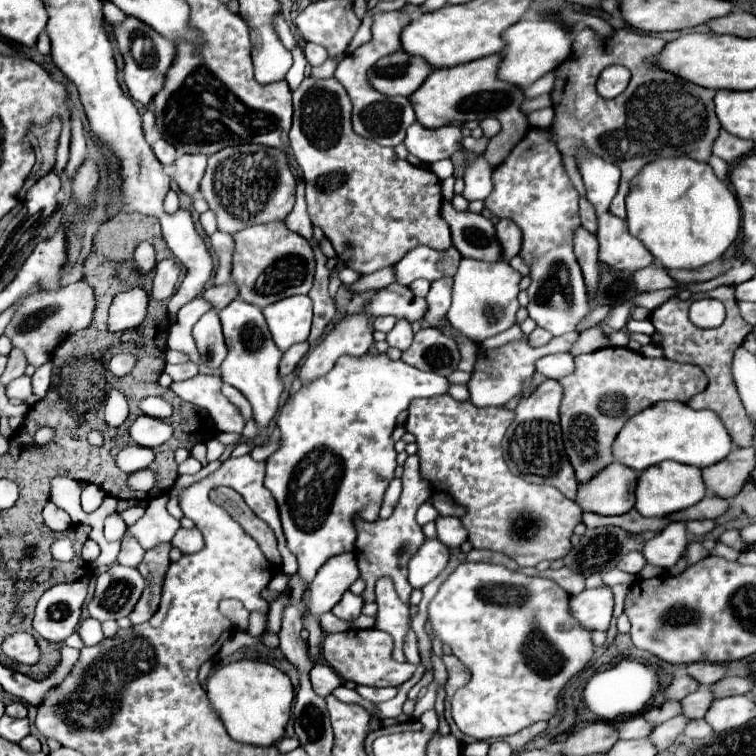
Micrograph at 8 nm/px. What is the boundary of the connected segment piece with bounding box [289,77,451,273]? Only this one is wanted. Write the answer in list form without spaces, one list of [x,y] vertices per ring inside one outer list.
[[[305,77],[293,93],[293,127],[289,133],[291,149],[307,183],[307,205],[313,225],[321,227],[333,243],[337,257],[357,273],[375,273],[401,261],[413,247],[429,245],[445,251],[451,247],[451,231],[441,219],[441,181],[421,167],[413,167],[395,155],[391,147],[381,147],[371,139],[361,139],[351,129],[351,101],[343,85],[335,79]]]

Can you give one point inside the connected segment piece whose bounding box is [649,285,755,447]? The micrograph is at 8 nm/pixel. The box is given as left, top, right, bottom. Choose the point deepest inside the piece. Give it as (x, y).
(712, 349)

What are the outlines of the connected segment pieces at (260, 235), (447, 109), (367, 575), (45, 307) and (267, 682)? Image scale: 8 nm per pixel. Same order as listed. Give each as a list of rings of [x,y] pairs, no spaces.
[[[273,221],[265,225],[253,225],[233,235],[233,279],[239,287],[239,299],[265,307],[279,299],[309,293],[315,275],[315,257],[309,241],[295,231],[289,231],[285,221]]]
[[[489,55],[473,63],[435,69],[423,81],[423,85],[409,97],[415,109],[417,121],[429,129],[445,127],[445,125],[465,125],[473,119],[485,119],[485,117],[499,119],[505,131],[505,151],[483,153],[485,161],[489,161],[491,167],[497,167],[529,131],[527,117],[519,111],[519,105],[523,101],[523,91],[497,79],[497,63],[499,63],[499,55]]]
[[[405,461],[403,465],[403,491],[399,497],[399,503],[395,511],[391,513],[389,519],[377,519],[375,523],[363,523],[357,519],[357,543],[355,543],[355,553],[357,553],[357,563],[361,571],[361,579],[367,583],[367,589],[363,591],[363,601],[373,603],[375,601],[375,581],[383,575],[389,575],[395,581],[395,589],[401,595],[405,603],[409,603],[411,595],[411,585],[407,581],[407,561],[415,555],[415,551],[423,545],[425,535],[421,527],[415,521],[415,513],[421,503],[425,503],[433,491],[431,485],[425,483],[425,479],[419,475],[419,461]]]
[[[81,279],[73,285],[59,289],[57,293],[39,291],[39,293],[27,295],[21,301],[21,307],[17,307],[13,319],[9,321],[5,335],[11,339],[13,347],[23,351],[29,365],[39,369],[41,365],[45,365],[51,359],[55,347],[63,339],[67,339],[69,335],[73,335],[81,329],[87,329],[91,325],[93,311],[95,311],[95,291],[93,291],[93,287],[89,287],[89,283],[85,283],[85,279]]]
[[[243,659],[215,669],[207,679],[207,697],[227,733],[241,743],[267,747],[283,739],[295,699],[289,677],[265,661]]]

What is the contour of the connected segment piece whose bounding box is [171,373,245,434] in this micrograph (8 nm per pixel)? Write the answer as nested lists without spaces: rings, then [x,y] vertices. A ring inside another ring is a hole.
[[[195,375],[187,381],[173,381],[171,391],[187,403],[199,405],[209,411],[215,425],[222,427],[222,432],[242,433],[245,421],[235,405],[231,405],[221,395],[223,381],[217,375]]]

